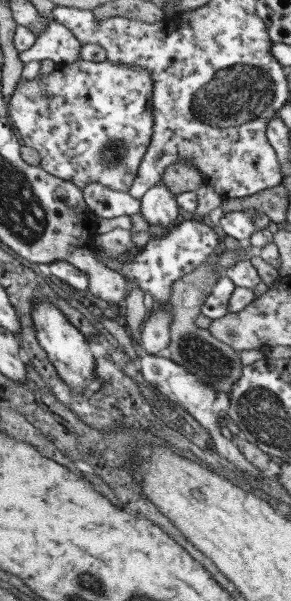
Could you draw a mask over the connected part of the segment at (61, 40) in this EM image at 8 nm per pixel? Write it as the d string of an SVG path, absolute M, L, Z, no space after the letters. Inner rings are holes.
M53 18L47 20L46 27L47 29L36 37L35 44L30 49L19 52L19 59L22 59L24 64L50 59L56 65L62 65L81 60L83 44L67 27L63 27Z

